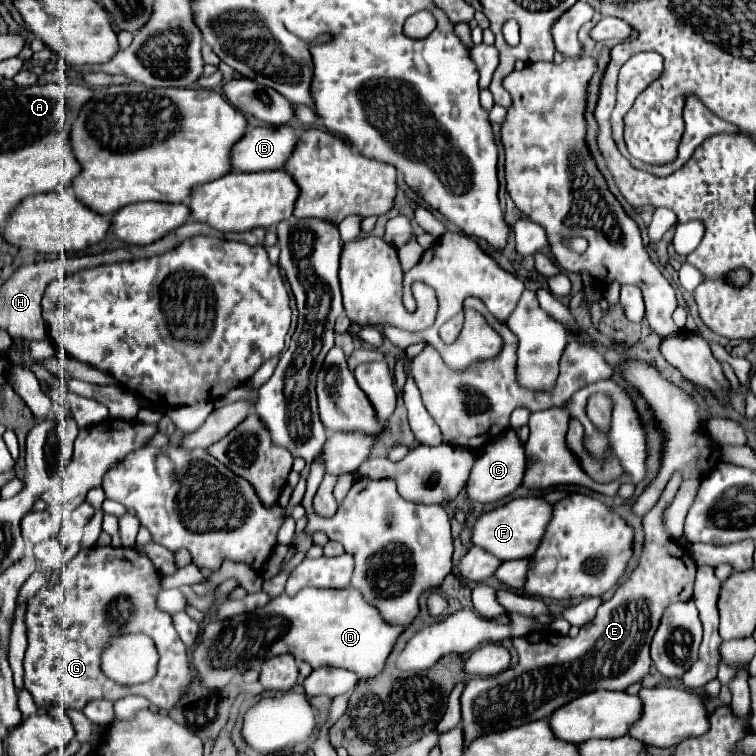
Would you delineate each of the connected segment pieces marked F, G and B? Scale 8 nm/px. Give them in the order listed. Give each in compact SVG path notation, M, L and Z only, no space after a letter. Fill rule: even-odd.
M537 496L517 498L511 500L491 512L481 514L481 518L473 526L473 542L475 546L485 548L493 556L501 560L515 560L515 558L529 558L535 554L539 540L545 536L545 528L553 516L553 506Z
M93 546L79 550L75 556L85 558L71 558L63 572L27 602L27 652L23 666L25 688L31 692L35 704L39 708L61 706L63 710L83 710L87 702L97 698L115 702L137 694L161 710L175 708L191 686L193 674L187 648L171 624L171 614L155 606L163 574L159 576L151 560L135 548ZM123 632L139 632L155 642L161 660L155 678L149 682L121 686L103 676L99 656L111 638Z
M283 124L277 128L251 128L243 140L231 148L233 170L261 172L283 168L297 148L295 128Z

